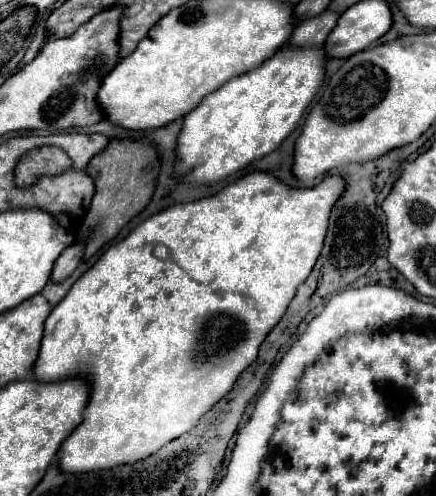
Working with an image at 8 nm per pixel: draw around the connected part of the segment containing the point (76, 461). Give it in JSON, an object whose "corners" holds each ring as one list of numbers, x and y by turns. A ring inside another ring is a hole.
{"corners":[[250,171,242,177,238,177,234,183,228,183,218,193,184,203,184,205,172,205,146,221,142,221,136,229,132,229,122,241,110,245,104,255,70,287,66,297,52,309,46,327,44,327,44,339,40,357,34,367,34,375,40,381,58,381,74,375,86,375,92,383,92,395,90,403,84,411,84,421,72,431,72,435,62,443,58,451,58,463,66,473,72,471,96,471,96,469,110,469,112,465,122,465,128,461,140,461,140,457,148,457,156,453,162,445,168,441,180,437,196,421,216,403,220,401,234,385,238,375,258,357,258,347,268,335,268,331,282,319,288,303,296,295,296,289,300,283,306,281,310,275,314,263,318,261,318,255,324,247,328,221,330,221,330,209,334,207,336,199,342,197,346,189,346,179,340,175,328,175,318,185,308,189,294,189,282,183,278,177,274,177,268,171]]}

